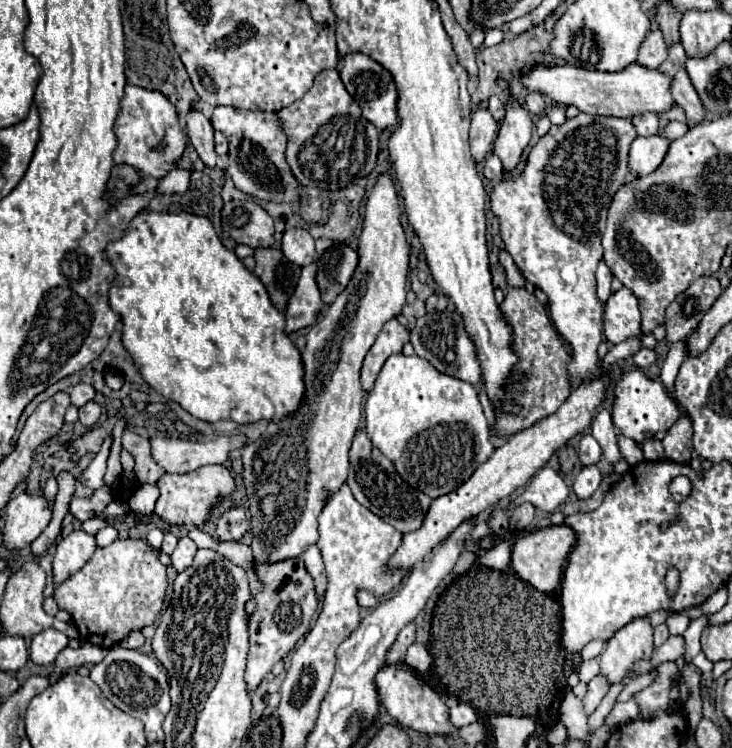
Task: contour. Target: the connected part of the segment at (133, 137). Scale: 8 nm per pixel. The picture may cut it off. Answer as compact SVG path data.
M126 85L126 93L120 101L120 113L114 125L118 145L114 149L116 165L130 165L140 173L140 181L132 185L132 195L154 191L156 185L178 167L178 161L186 147L184 131L178 123L174 105L158 91L146 91L142 87Z

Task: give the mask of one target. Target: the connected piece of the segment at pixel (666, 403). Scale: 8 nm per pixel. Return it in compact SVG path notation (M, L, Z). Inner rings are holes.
M630 367L626 373L622 373L620 381L614 385L614 403L612 403L612 419L616 429L634 439L636 443L642 443L656 433L668 431L680 417L688 417L688 413L680 411L680 405L664 391L664 385L660 381L654 381L644 375L642 369Z

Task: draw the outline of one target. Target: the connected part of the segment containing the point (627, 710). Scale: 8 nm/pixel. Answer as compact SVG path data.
M630 699L623 703L616 703L608 717L606 717L604 723L610 725L610 727L618 727L635 720L638 713L639 708L634 699Z

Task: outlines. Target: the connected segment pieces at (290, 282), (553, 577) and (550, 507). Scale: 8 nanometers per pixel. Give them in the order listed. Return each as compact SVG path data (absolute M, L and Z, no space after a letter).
M276 247L256 249L254 259L256 259L254 275L264 283L274 307L278 307L278 311L284 313L288 299L296 289L300 267L286 261L282 249Z
M566 525L546 527L546 529L526 533L524 537L518 537L512 547L510 561L520 579L524 579L526 583L530 583L534 589L538 589L542 593L552 593L560 585L564 563L574 545L576 545L576 535L574 535L574 531L570 531L570 527L566 527Z
M546 465L532 477L524 493L513 501L513 505L517 507L528 502L542 511L554 513L566 501L566 497L568 497L566 483L552 467Z

